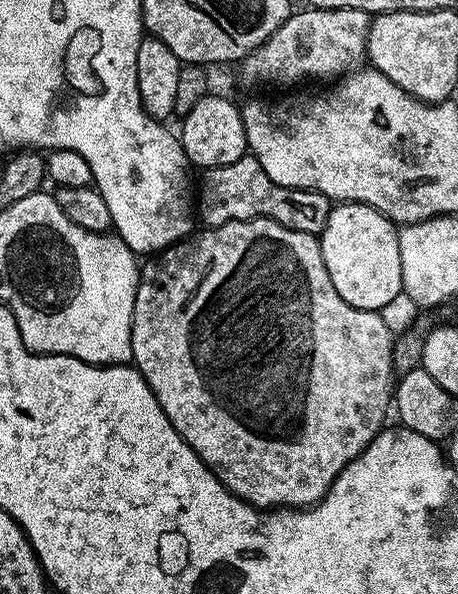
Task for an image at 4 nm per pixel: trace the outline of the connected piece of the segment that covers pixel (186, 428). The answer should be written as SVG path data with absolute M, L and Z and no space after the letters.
M255 217L254 219L246 219L245 221L231 221L230 223L204 227L201 230L201 233L199 231L193 232L191 235L185 237L183 241L169 245L155 259L145 260L148 261L146 263L143 262L140 270L140 282L136 288L136 298L134 299L131 364L146 379L150 391L154 391L154 395L158 399L162 411L166 411L166 419L170 419L174 431L178 431L178 435L182 435L182 439L186 444L208 464L212 472L223 481L224 486L234 496L241 497L247 505L252 505L256 509L311 507L328 494L336 476L379 435L381 429L385 428L387 421L384 420L387 419L388 413L390 417L390 406L394 401L394 335L383 323L379 312L370 309L355 309L353 305L346 303L346 299L342 299L342 295L338 295L338 291L334 291L334 283L330 283L330 271L326 271L326 263L322 259L322 251L320 250L317 234L287 229L286 227L282 227L282 223L274 223L274 219L266 219L265 217Z

